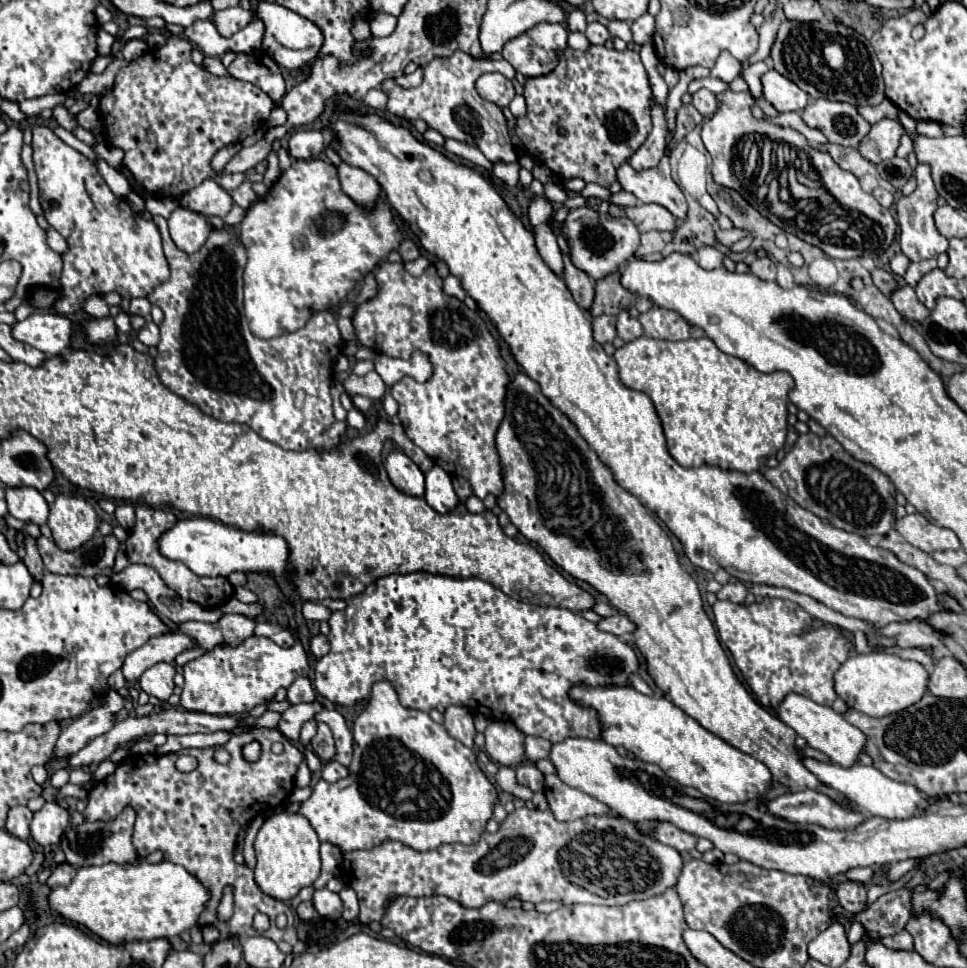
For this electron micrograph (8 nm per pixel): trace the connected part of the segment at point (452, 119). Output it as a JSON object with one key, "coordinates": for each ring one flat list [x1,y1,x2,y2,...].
{"coordinates":[[457,51,453,57,447,59,435,59,427,67,423,67,425,77,423,83,415,89,403,89,397,87,393,79,383,81,383,89,389,95,387,111,397,117,407,119,423,119,429,129,439,131,443,137,453,137,461,143,475,145,481,149,481,153,491,163,515,163,517,153,511,143,511,135,507,131,505,115,495,103,489,103,481,99,481,95,475,89,475,81,485,73,503,73,505,77,515,77,513,67,505,63,505,59,499,61,477,61,469,57,467,53]]}

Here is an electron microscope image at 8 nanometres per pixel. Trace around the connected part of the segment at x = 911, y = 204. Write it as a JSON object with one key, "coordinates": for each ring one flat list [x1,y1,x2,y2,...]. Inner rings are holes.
{"coordinates":[[917,165,917,189,911,195,903,195,897,201,897,221,899,221,899,227,901,227,899,243,901,243,901,251,911,261,931,259,931,257,947,251,947,239,935,229,935,223,933,223,933,213,937,209,937,197,939,195,935,191,929,167]]}

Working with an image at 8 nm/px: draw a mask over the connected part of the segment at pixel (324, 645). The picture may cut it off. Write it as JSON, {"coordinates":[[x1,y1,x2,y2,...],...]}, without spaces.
{"coordinates":[[315,635,311,639,311,651,315,653,315,657,323,657,329,651,329,641,325,635]]}

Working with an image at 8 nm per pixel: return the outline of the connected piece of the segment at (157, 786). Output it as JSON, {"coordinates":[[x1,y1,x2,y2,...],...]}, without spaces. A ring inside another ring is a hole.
{"coordinates":[[255,729,241,735,231,735,231,739,223,745,229,751,231,759,225,765,219,765,213,759,215,749,183,749,179,753,169,755,135,755,125,757,115,773,107,775,103,781,95,783,89,791,89,803,85,809,87,821,97,819,113,819,127,805,137,811,133,843,139,857,147,857,153,851,161,851,165,861,173,861,183,865,191,875,195,875,209,891,211,901,207,903,207,911,201,915,199,925,215,925,223,935,229,937,249,937,249,935,265,935,279,943,283,939,283,929,277,929,277,915,287,915,289,927,293,925,293,909,269,895,265,895,257,883,253,881,253,871,245,865,237,865,233,861,235,841,239,829,247,827,247,823,261,811,271,811,277,805,285,803,293,793,295,773,303,759,303,753,277,729],[251,741,261,743,261,757,257,761,247,761,243,757,243,747],[273,747,281,747,279,753],[179,755,193,755,199,765,191,773,181,773,175,767],[221,871,225,871,225,883,233,883,233,915,227,921,217,917,217,907,223,897,221,887],[261,911,269,915,271,927,263,933,253,929,253,917]]}

